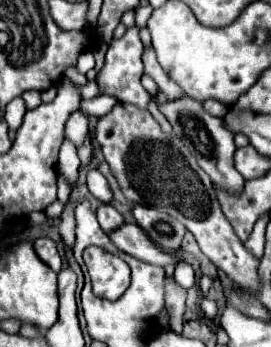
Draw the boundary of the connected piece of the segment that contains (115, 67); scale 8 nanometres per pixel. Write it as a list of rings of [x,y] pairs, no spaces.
[[[132,26],[126,30],[126,34],[120,38],[120,40],[112,40],[108,44],[108,50],[106,50],[106,64],[100,72],[100,88],[104,90],[104,94],[110,94],[110,96],[116,96],[120,102],[126,102],[126,104],[134,104],[136,108],[142,108],[142,110],[148,110],[148,104],[152,102],[152,94],[148,94],[140,82],[142,78],[142,42],[140,42],[140,36],[138,36],[140,28],[138,26]]]

